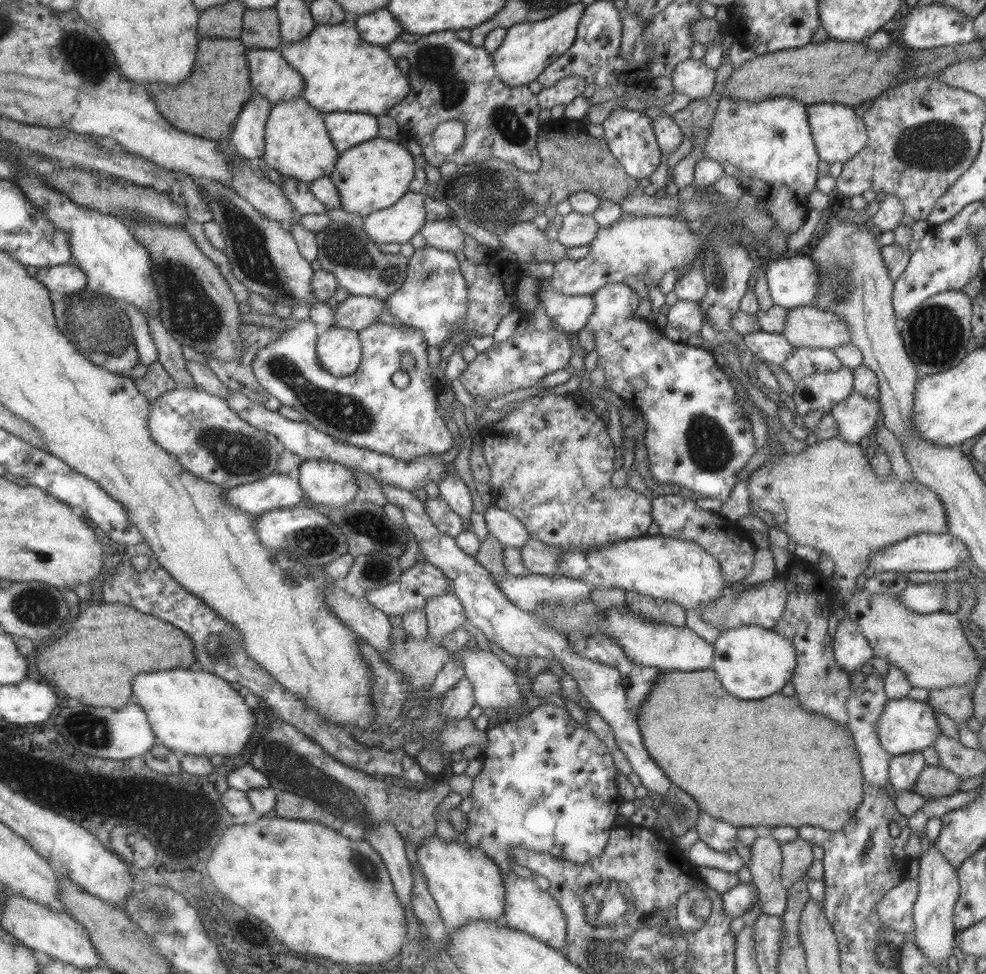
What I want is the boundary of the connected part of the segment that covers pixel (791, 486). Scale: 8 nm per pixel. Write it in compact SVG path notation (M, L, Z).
M836 436L807 445L798 454L785 453L776 463L763 464L746 478L751 516L757 517L768 528L779 528L796 546L811 547L823 552L833 561L832 580L846 601L855 588L855 578L867 568L871 554L885 550L894 542L923 532L946 533L945 511L941 501L931 490L914 479L901 482L893 473L877 476L870 469L865 450L858 444L847 444Z

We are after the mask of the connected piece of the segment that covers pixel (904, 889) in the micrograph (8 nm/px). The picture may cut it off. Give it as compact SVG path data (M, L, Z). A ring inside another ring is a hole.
M903 879L877 903L876 913L885 929L914 932L912 908L918 893L916 879Z

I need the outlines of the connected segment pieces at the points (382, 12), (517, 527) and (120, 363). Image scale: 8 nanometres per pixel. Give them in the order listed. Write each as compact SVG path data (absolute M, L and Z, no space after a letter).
M385 8L361 14L354 20L361 40L371 45L387 46L387 43L391 44L393 40L397 40L399 34L403 32L401 25Z
M498 506L486 507L481 517L485 521L487 533L504 546L521 549L529 539L527 529L519 523L519 520Z
M87 285L73 294L50 292L48 295L55 305L53 308L54 319L59 332L62 332L63 336L66 336L67 340L69 340L89 362L92 362L95 366L104 368L106 371L119 374L125 371L129 372L135 364L139 363L138 352L136 351L134 338L130 331L130 322L119 300L109 295L92 291Z

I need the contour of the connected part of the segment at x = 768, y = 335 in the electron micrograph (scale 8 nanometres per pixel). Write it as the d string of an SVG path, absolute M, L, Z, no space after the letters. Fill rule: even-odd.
M759 330L744 334L742 338L742 342L747 346L752 355L767 363L776 364L779 367L787 358L787 355L795 348L780 333Z

